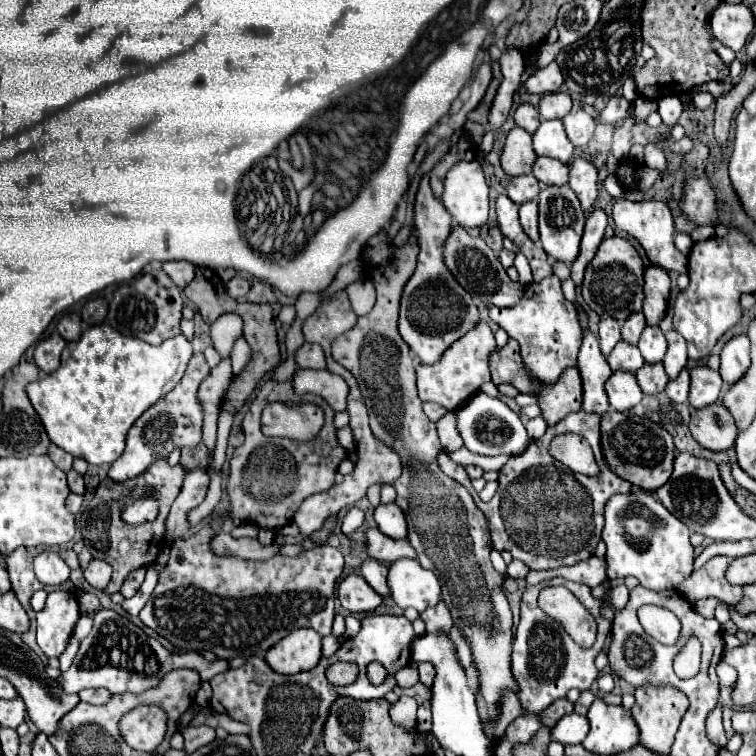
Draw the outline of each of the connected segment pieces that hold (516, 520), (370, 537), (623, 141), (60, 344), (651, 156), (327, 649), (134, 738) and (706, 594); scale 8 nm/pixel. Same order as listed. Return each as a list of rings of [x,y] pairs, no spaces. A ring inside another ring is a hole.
[[[573,412],[573,414],[565,416],[561,422],[557,422],[555,426],[549,426],[543,438],[533,440],[529,444],[529,446],[539,446],[539,450],[541,450],[539,454],[523,452],[519,456],[511,456],[509,460],[523,460],[523,466],[503,466],[501,468],[499,492],[489,502],[483,502],[477,496],[465,468],[455,464],[447,456],[447,452],[439,450],[437,462],[439,462],[439,468],[443,468],[443,472],[449,478],[457,480],[459,484],[463,484],[469,490],[475,504],[487,516],[495,550],[509,552],[513,558],[525,562],[531,570],[573,566],[573,564],[593,556],[593,552],[601,540],[603,510],[605,510],[607,500],[613,494],[625,494],[627,490],[631,490],[631,484],[627,480],[619,478],[617,474],[613,474],[609,470],[609,466],[605,464],[605,458],[601,454],[599,420],[601,418],[597,414]],[[561,434],[579,434],[591,444],[595,460],[599,464],[599,474],[595,474],[595,476],[575,474],[573,470],[569,470],[567,466],[557,462],[551,454],[547,458],[543,446],[549,446],[551,440]],[[585,492],[591,496],[591,514],[585,514]],[[521,524],[527,524],[527,526],[521,526]]]
[[[369,528],[367,536],[367,552],[371,558],[379,562],[395,562],[397,558],[415,558],[415,550],[407,540],[393,540],[381,534],[377,528]]]
[[[630,114],[621,126],[615,128],[613,134],[613,154],[617,160],[625,160],[629,156],[629,148],[631,148],[631,128],[633,128],[634,115]]]
[[[55,332],[51,334],[49,338],[41,340],[37,346],[35,346],[35,364],[39,366],[39,370],[43,370],[45,374],[51,374],[59,368],[59,358],[61,358],[61,352],[65,348],[65,340]]]
[[[649,142],[645,146],[645,164],[651,166],[651,168],[659,168],[661,172],[665,172],[665,156],[663,156],[663,152],[653,142]]]
[[[332,634],[323,637],[322,640],[322,657],[331,657],[341,646],[341,641],[339,638],[333,636]]]
[[[153,704],[129,710],[119,722],[121,738],[135,750],[153,752],[161,744],[167,730],[167,714],[159,710],[161,708]]]
[[[715,556],[707,564],[703,564],[699,570],[695,570],[689,578],[685,578],[679,584],[679,592],[689,602],[695,602],[699,598],[717,598],[725,604],[739,604],[743,598],[741,586],[733,586],[725,580],[725,570],[729,566],[727,556]]]

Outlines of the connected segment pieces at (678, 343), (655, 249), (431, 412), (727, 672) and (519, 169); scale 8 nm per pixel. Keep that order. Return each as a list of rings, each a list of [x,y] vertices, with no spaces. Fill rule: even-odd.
[[[675,330],[665,332],[665,338],[669,342],[669,348],[667,348],[667,354],[663,358],[663,366],[665,366],[667,376],[673,380],[687,364],[687,350],[685,350],[683,336],[677,334]]]
[[[619,198],[613,206],[613,220],[619,230],[623,230],[629,236],[633,236],[635,240],[639,240],[639,244],[645,248],[651,264],[657,264],[665,270],[677,270],[681,274],[687,272],[687,256],[675,248],[675,242],[673,242],[675,240],[675,224],[673,224],[671,210],[665,202],[655,202],[655,200],[637,202],[637,200]]]
[[[425,402],[425,404],[423,404],[423,410],[425,410],[425,414],[427,414],[427,418],[429,418],[431,422],[437,422],[437,420],[443,418],[445,412],[447,412],[443,406],[439,406],[439,404],[431,404],[431,402]]]
[[[721,660],[716,667],[716,672],[720,685],[733,687],[737,680],[737,671],[733,667]]]
[[[515,126],[505,140],[505,148],[501,154],[501,168],[505,170],[507,176],[531,174],[535,160],[537,156],[531,148],[531,134]]]

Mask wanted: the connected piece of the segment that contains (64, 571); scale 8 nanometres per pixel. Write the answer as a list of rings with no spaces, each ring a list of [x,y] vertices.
[[[47,550],[35,556],[35,574],[41,584],[63,584],[69,580],[69,566],[55,550]]]

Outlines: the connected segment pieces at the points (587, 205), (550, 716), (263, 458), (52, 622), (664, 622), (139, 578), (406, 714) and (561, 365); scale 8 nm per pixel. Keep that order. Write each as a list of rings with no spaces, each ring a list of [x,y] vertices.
[[[577,156],[569,168],[569,186],[577,194],[583,210],[589,212],[597,198],[597,168],[589,160]]]
[[[561,698],[561,700],[555,700],[551,706],[548,706],[543,710],[541,718],[543,718],[543,724],[545,726],[553,726],[555,720],[559,720],[565,714],[570,714],[574,711],[574,704],[569,702],[567,698]]]
[[[267,380],[257,392],[255,400],[251,402],[249,412],[245,414],[245,420],[243,420],[245,442],[233,452],[229,480],[227,480],[227,496],[231,504],[227,510],[227,516],[233,520],[235,526],[241,526],[247,522],[259,524],[261,518],[267,518],[267,528],[273,528],[273,530],[287,526],[305,498],[317,492],[329,490],[333,486],[337,468],[341,460],[347,458],[347,450],[337,440],[337,428],[333,424],[335,410],[331,410],[331,406],[327,406],[327,402],[323,400],[319,400],[319,406],[323,406],[325,410],[325,426],[315,440],[297,444],[287,438],[267,438],[261,432],[259,416],[265,404],[279,398],[301,398],[299,394],[295,394],[293,380],[287,380],[287,382]]]
[[[51,592],[47,596],[45,608],[41,612],[37,612],[37,644],[41,646],[41,650],[45,652],[47,658],[59,658],[61,652],[67,646],[67,640],[73,634],[73,628],[79,620],[79,604],[77,598],[71,592]]]
[[[640,607],[637,615],[645,632],[649,632],[649,635],[661,644],[677,642],[681,624],[673,612],[667,610],[667,615],[663,615],[663,612],[656,610],[656,607]]]
[[[145,568],[133,570],[133,572],[125,578],[125,582],[123,582],[123,586],[121,586],[121,590],[119,590],[119,592],[121,592],[125,598],[135,596],[135,594],[137,594],[137,590],[139,590],[139,586],[143,584],[143,578],[145,578]]]
[[[401,696],[399,702],[395,702],[391,706],[391,716],[399,724],[405,724],[407,730],[411,730],[416,726],[418,704],[413,697],[407,696],[405,698],[405,696]]]
[[[557,276],[545,278],[539,284],[533,282],[531,286],[527,286],[517,306],[511,306],[511,308],[491,306],[489,318],[495,324],[499,324],[511,338],[519,340],[525,372],[537,384],[543,384],[543,386],[555,384],[567,368],[577,366],[577,352],[583,340],[583,330],[577,320],[577,310],[563,296],[561,280]]]

